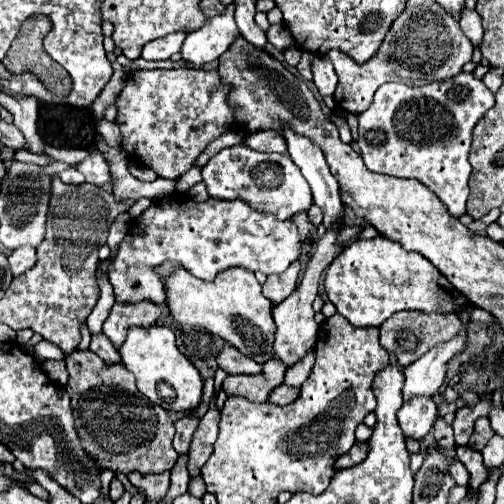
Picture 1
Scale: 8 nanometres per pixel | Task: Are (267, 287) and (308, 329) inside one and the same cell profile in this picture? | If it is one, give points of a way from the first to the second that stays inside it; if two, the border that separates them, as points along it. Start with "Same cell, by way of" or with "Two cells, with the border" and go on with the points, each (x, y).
Two cells, with the border (275, 305), (286, 300), (288, 296), (292, 295), (294, 290), (297, 290), (301, 274)

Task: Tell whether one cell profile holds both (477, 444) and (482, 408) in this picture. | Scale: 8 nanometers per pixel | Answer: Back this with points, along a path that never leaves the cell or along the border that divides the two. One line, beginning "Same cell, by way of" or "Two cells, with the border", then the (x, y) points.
Two cells, with the border (468, 445), (474, 431), (474, 424), (476, 423), (476, 420), (478, 420), (478, 418), (487, 417)

